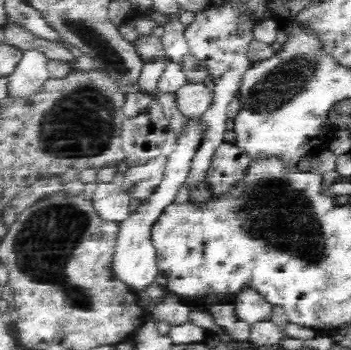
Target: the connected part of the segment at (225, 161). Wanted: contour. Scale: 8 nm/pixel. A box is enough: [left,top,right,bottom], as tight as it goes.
[205,138,250,196]

